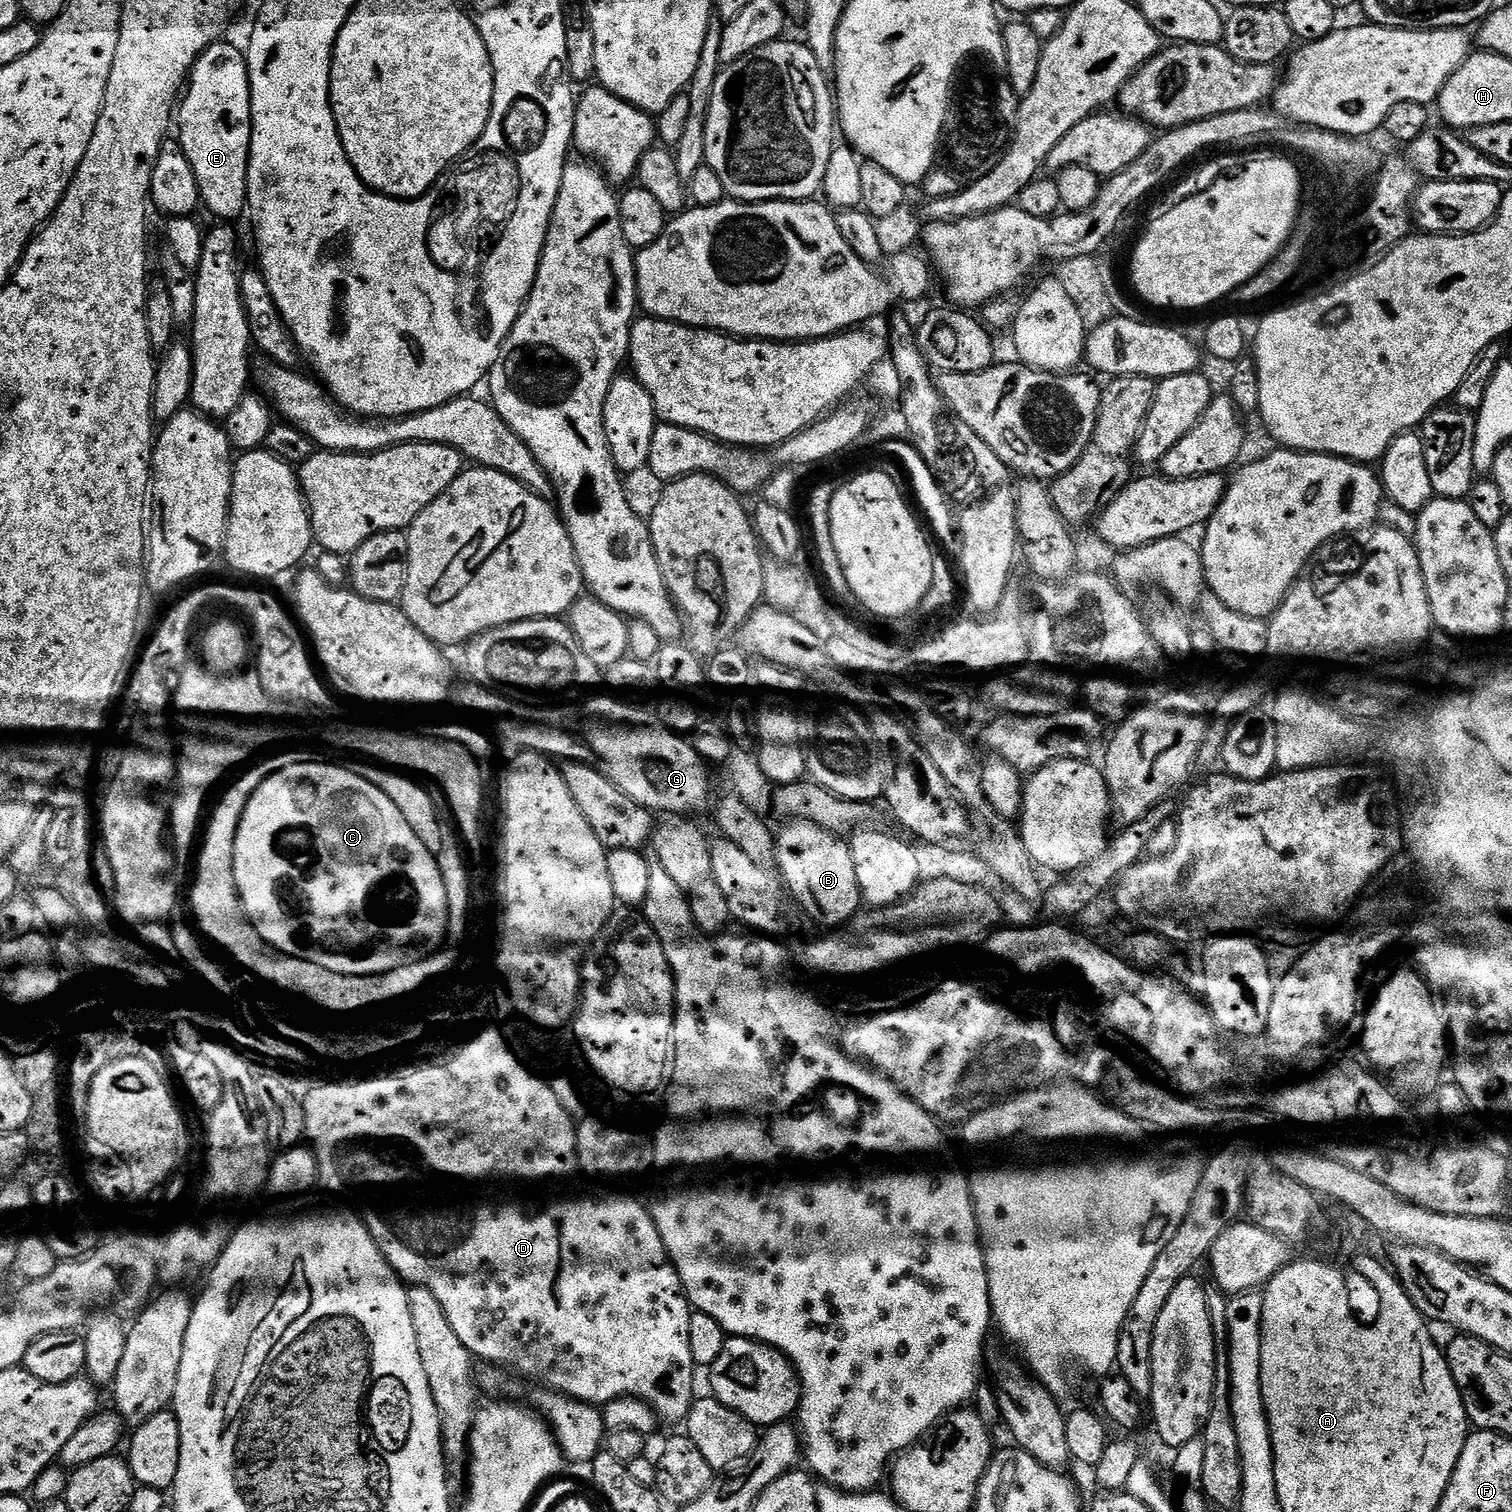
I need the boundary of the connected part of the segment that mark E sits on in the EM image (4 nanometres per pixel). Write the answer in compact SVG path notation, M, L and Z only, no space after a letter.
M217 42L208 45L208 49L196 59L196 64L193 66L186 81L186 91L183 93L182 99L178 104L178 128L180 124L178 139L182 150L186 154L186 158L190 162L190 166L194 172L194 178L198 180L201 205L203 205L205 209L208 207L209 210L220 219L217 221L232 222L232 219L234 219L240 211L242 213L245 211L248 203L248 155L250 154L250 138L252 137L252 99L250 98L250 78L248 77L248 61L245 53L241 51L241 49L239 52L232 44L224 43L225 42Z

